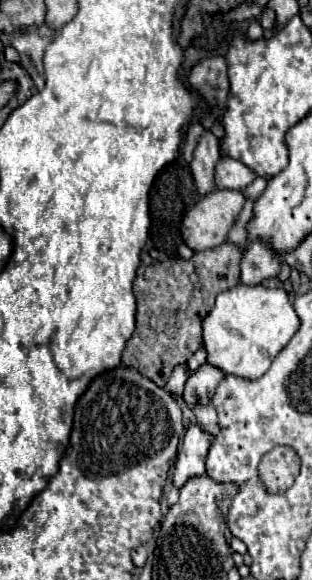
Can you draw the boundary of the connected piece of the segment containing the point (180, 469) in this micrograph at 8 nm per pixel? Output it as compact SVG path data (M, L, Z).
M192 423L186 429L182 449L178 453L174 475L172 475L172 481L176 487L182 487L190 477L206 473L204 463L206 463L210 443L212 443L212 435L206 433L198 423Z

